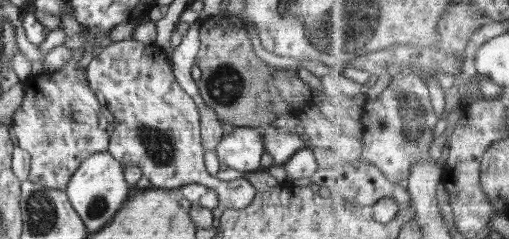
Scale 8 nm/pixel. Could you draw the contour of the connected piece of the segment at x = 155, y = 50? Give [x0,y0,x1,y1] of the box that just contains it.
[85,38,257,209]

